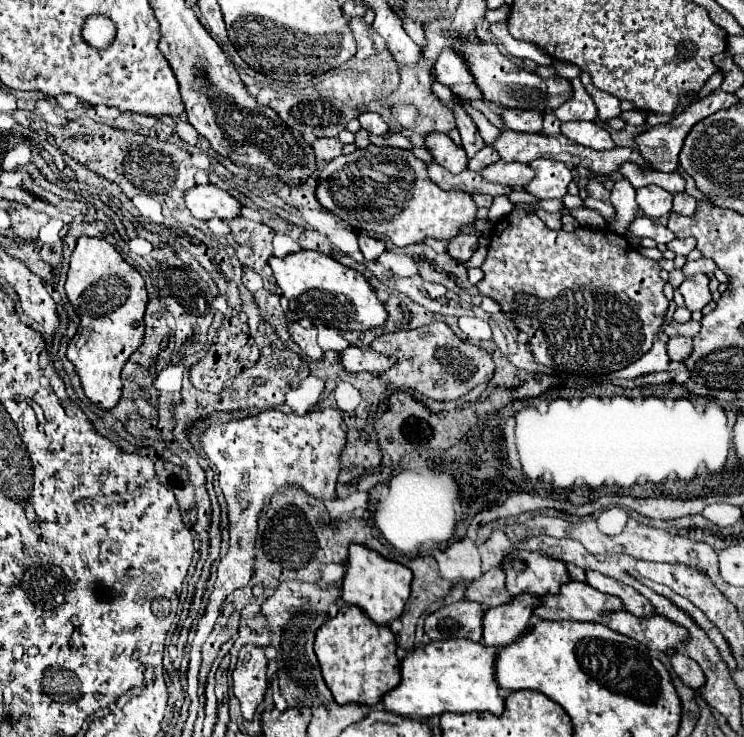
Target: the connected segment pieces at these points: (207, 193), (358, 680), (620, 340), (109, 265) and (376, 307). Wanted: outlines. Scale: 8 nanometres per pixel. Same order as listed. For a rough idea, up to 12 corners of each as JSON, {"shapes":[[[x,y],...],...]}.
{"shapes":[[[217,185],[185,193],[197,219],[235,219],[241,203]],[[345,605],[315,653],[339,705],[377,705],[399,683],[397,641]],[[495,223],[477,283],[537,363],[651,349],[659,263],[609,229]],[[77,239],[67,359],[113,409],[145,337],[145,281],[111,243]],[[317,251],[271,257],[289,311],[367,331],[387,321],[363,273]]]}

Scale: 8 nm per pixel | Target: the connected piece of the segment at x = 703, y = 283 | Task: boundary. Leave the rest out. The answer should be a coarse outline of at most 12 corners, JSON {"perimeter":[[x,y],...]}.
{"perimeter":[[705,273],[687,277],[679,291],[689,311],[711,301]]}

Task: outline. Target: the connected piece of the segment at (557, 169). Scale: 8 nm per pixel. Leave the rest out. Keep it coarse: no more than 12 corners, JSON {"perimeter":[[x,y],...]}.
{"perimeter":[[529,163],[535,179],[525,187],[539,199],[563,197],[571,181],[565,163]]}

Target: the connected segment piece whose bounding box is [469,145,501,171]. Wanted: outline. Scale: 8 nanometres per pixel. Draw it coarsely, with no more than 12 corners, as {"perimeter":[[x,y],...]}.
{"perimeter":[[485,145],[473,159],[469,169],[483,171],[501,157],[491,145]]}

